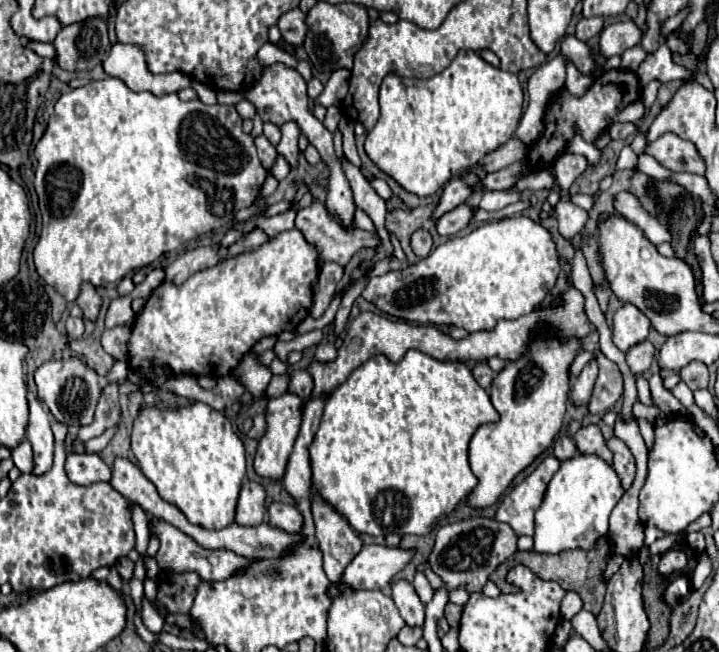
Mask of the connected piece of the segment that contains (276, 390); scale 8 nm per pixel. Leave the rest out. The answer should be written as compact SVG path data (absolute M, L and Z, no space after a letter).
M288 374L273 376L266 390L267 396L269 398L278 397L286 393L288 390L288 382L290 382L290 376L288 376Z

